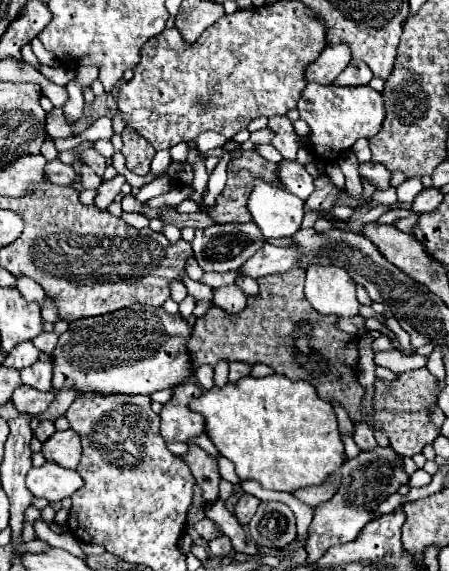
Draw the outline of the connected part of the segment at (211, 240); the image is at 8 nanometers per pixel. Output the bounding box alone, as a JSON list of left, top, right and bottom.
[195,223,265,271]

